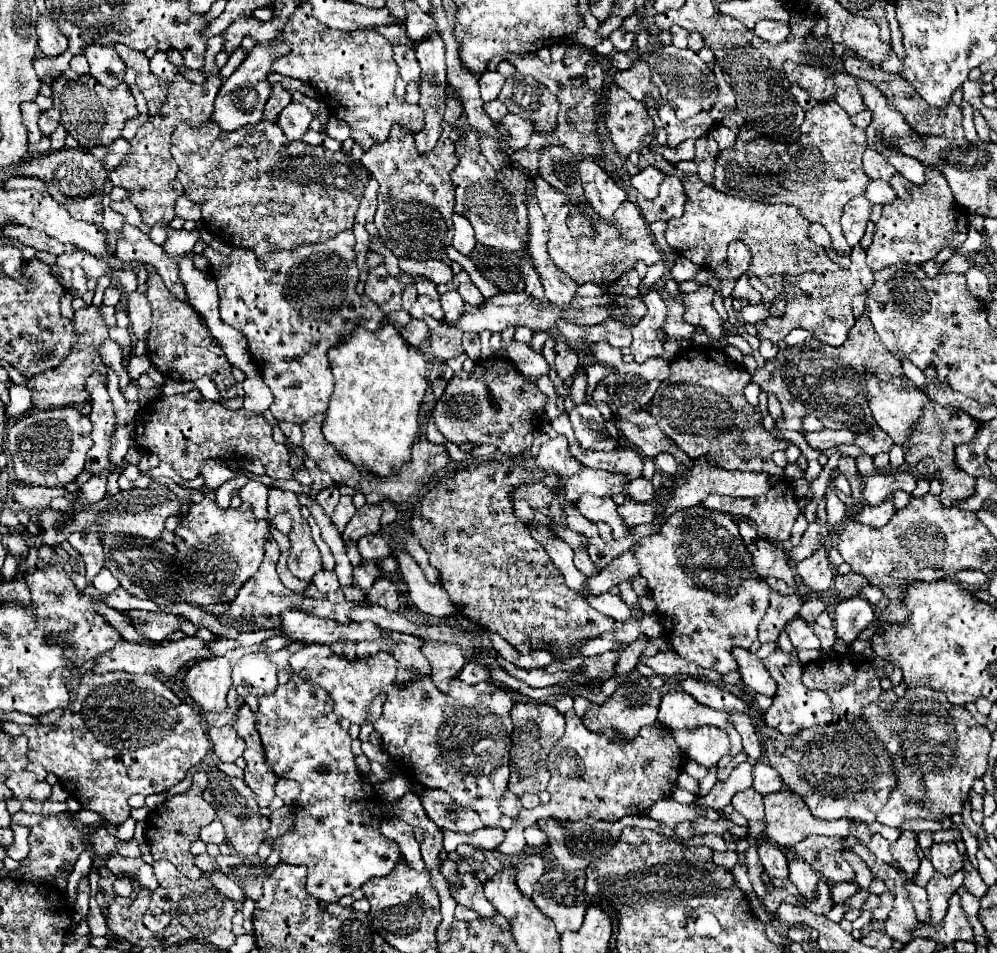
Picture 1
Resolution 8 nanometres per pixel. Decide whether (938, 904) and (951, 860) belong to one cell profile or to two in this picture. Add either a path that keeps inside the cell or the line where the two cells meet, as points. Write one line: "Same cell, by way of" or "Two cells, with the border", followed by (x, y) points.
Two cells, with the border (936, 871), (941, 872), (941, 874), (944, 874), (945, 876), (950, 876), (951, 874), (954, 874), (955, 872), (964, 869)

